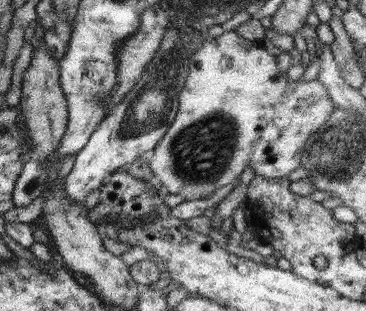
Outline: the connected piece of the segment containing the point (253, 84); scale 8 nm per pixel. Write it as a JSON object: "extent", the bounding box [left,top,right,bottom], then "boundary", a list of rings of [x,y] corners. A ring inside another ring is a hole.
{"extent":[148,31,335,200],"boundary":[[[236,31],[207,38],[191,54],[187,63],[188,78],[178,94],[175,119],[148,160],[157,182],[166,187],[168,193],[187,200],[209,198],[226,184],[236,185],[246,166],[262,178],[286,178],[301,167],[301,156],[309,146],[309,140],[328,122],[335,104],[320,80],[292,82],[286,73],[280,74],[276,57],[266,51],[262,43],[246,40]]]}

